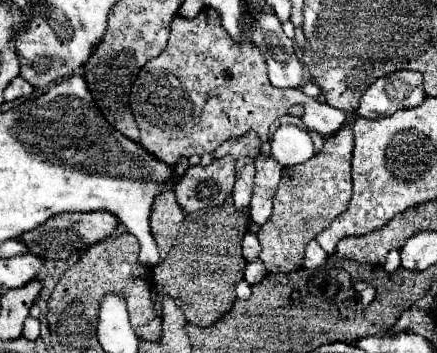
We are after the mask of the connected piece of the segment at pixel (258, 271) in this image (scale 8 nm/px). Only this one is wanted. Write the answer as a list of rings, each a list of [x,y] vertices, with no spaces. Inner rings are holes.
[[[249,262],[249,264],[245,266],[245,280],[247,280],[249,284],[261,282],[265,274],[267,274],[267,270],[265,270],[263,262]]]

